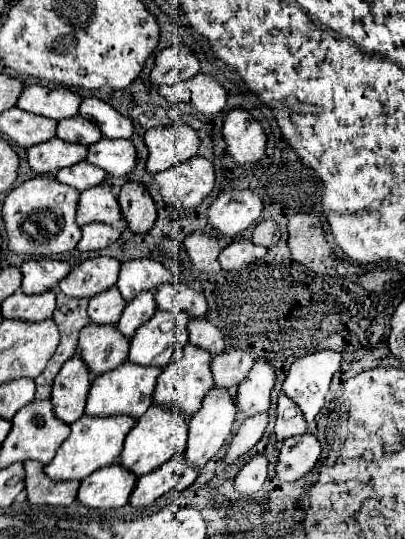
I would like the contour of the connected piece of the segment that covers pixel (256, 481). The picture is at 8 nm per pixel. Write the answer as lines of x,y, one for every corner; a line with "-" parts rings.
255,455
249,463
243,465
239,475
235,477
235,489
245,495
255,495
267,479
267,459
263,455

